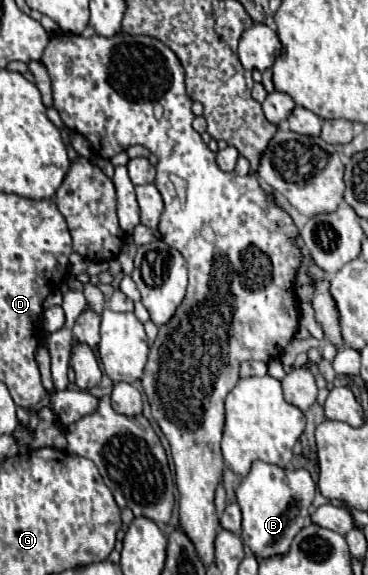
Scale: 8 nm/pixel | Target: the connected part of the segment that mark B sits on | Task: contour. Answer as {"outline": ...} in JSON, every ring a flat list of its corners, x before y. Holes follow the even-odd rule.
{"outline":[[255,461,249,475,237,487,237,503,243,513,243,541,255,553,255,557,273,557,279,553,287,553,293,537,303,529,305,519,309,515,311,501,315,497,315,483,305,469,283,469,279,465,269,465,263,461],[291,505,297,505,297,511,291,511]]}

